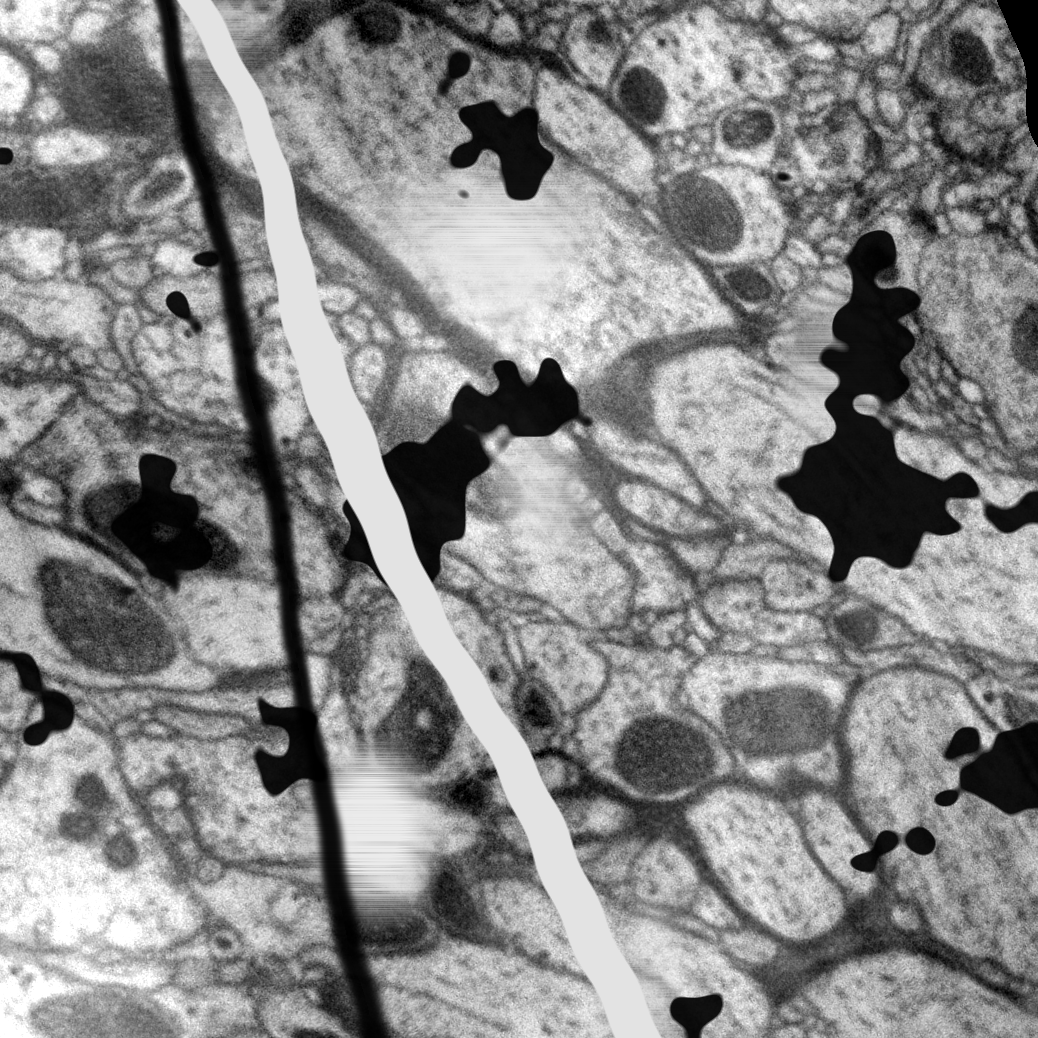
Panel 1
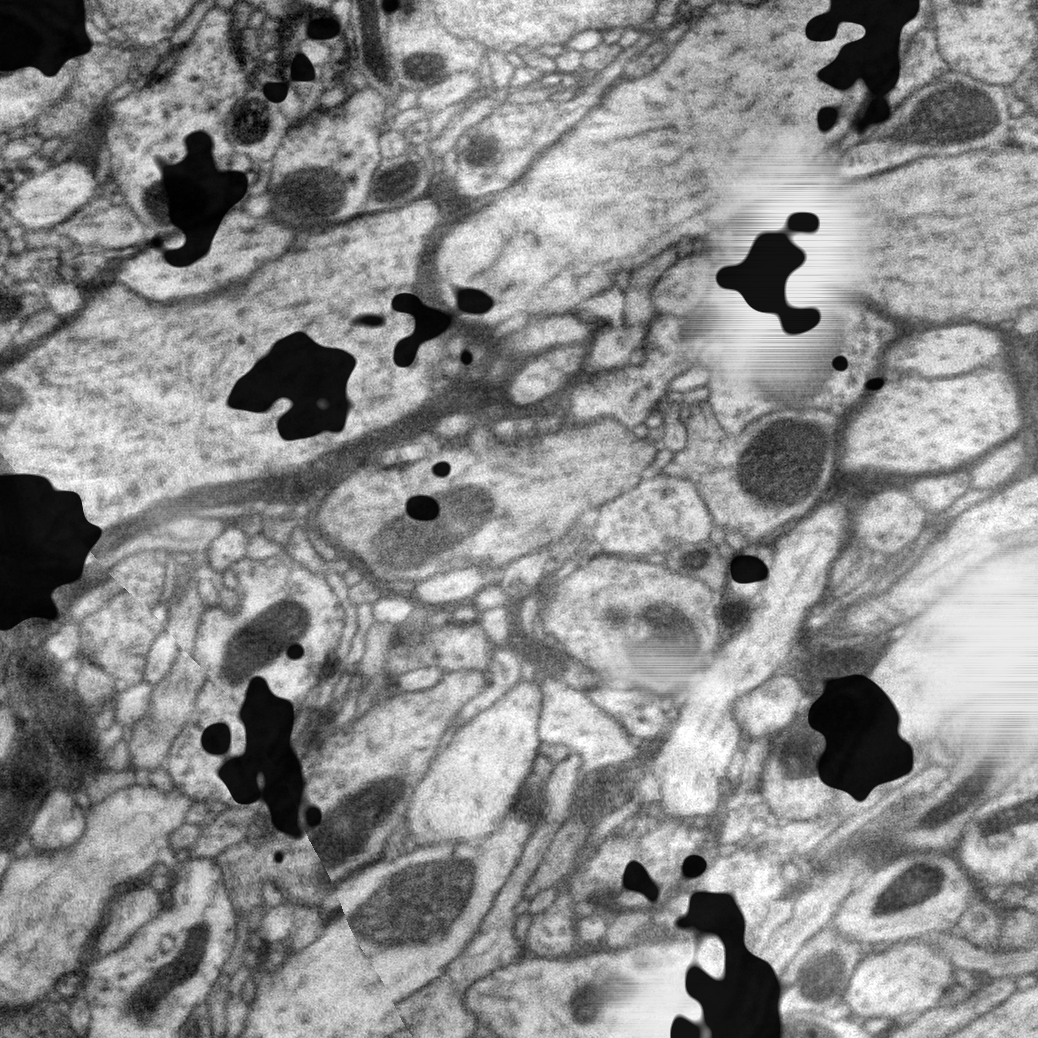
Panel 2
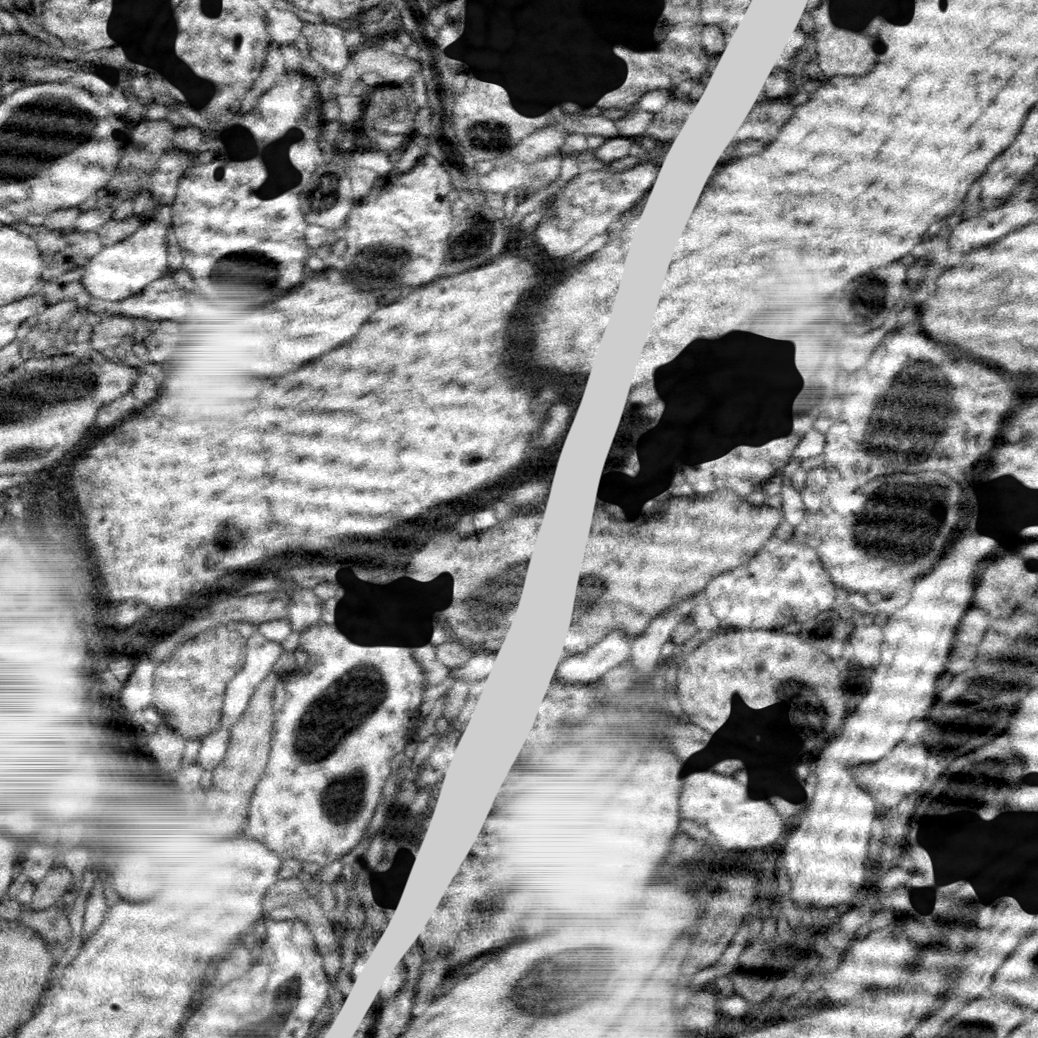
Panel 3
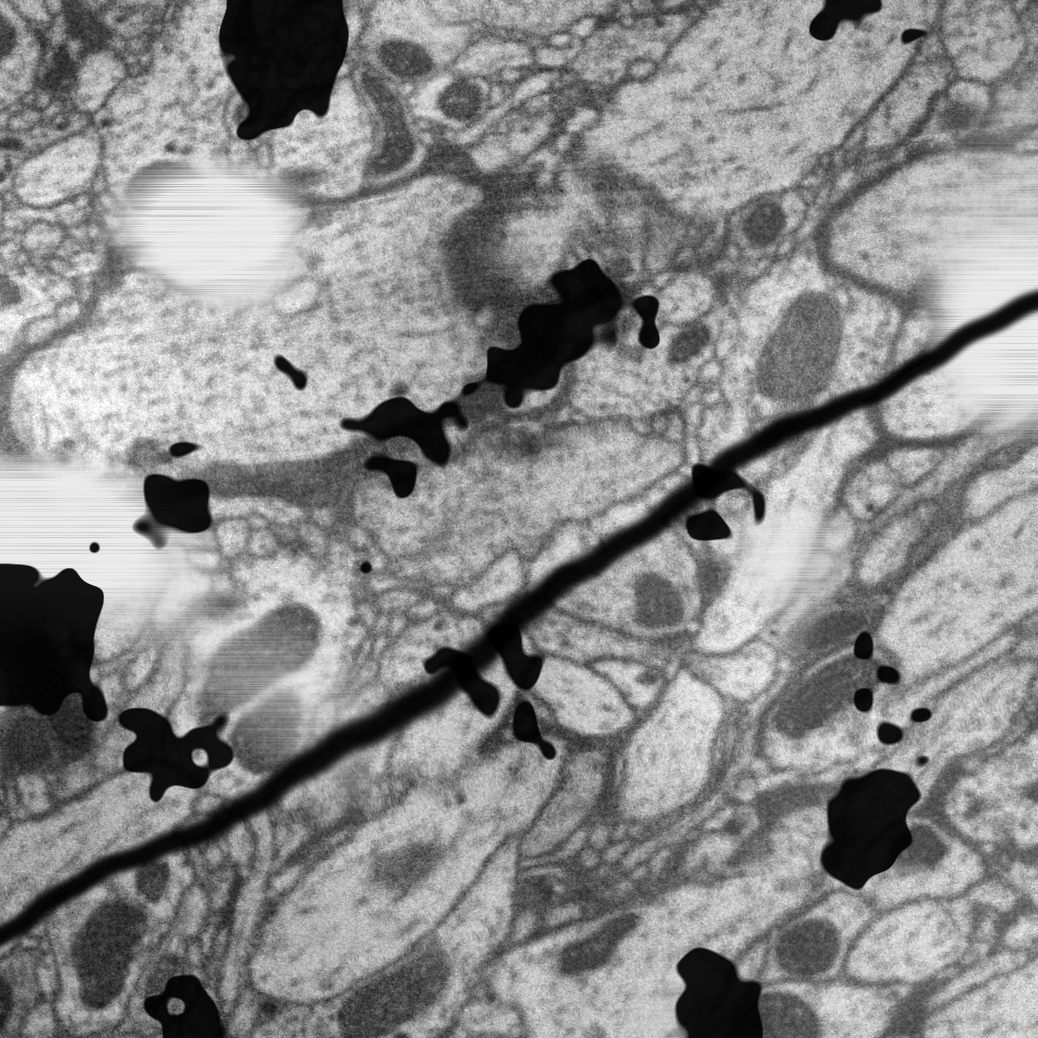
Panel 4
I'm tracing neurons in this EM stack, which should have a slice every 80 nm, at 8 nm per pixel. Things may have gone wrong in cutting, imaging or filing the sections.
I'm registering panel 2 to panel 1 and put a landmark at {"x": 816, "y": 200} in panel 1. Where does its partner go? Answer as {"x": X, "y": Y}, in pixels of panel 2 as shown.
{"x": 344, "y": 93}

